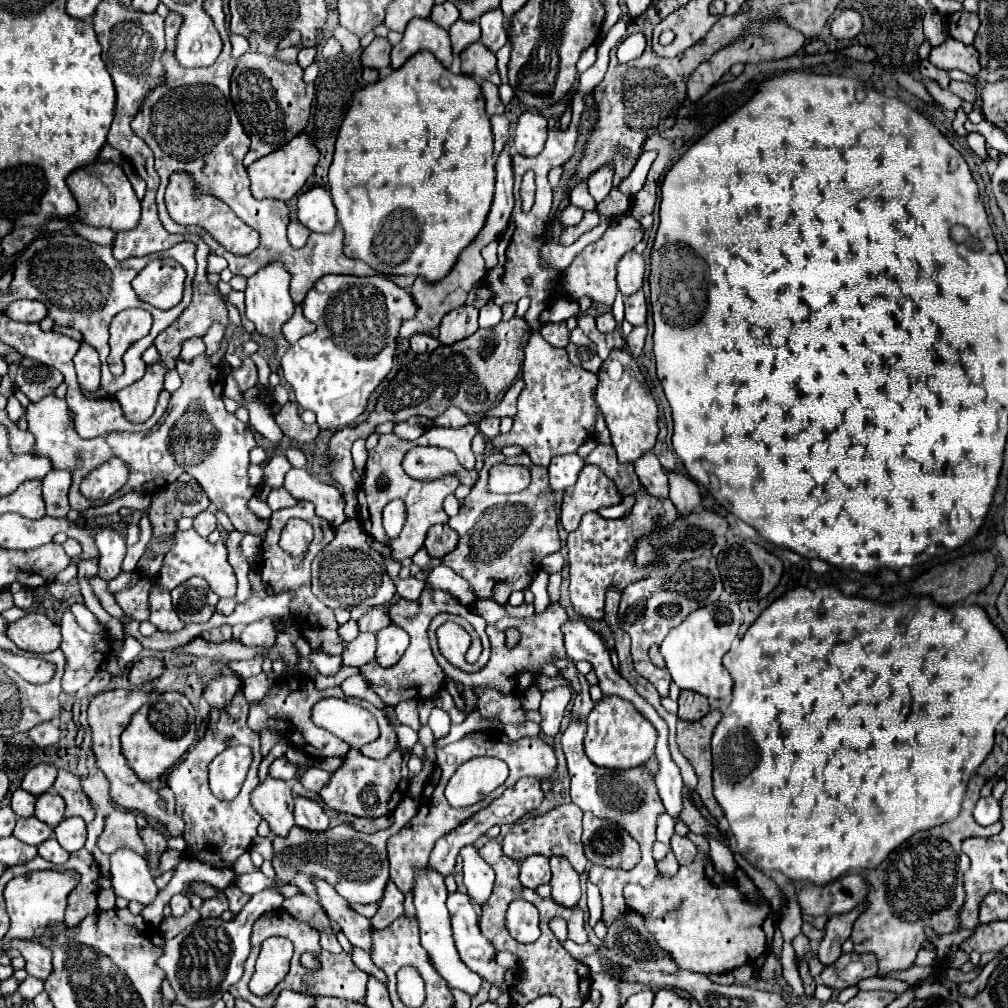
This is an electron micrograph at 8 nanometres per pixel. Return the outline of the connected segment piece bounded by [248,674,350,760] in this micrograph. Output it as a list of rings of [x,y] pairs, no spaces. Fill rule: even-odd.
[[[286,676],[280,678],[276,688],[268,694],[268,698],[260,704],[250,704],[250,714],[248,714],[248,726],[252,730],[262,730],[262,728],[270,728],[270,730],[278,730],[280,734],[288,736],[288,742],[302,750],[306,756],[310,756],[312,760],[322,760],[326,756],[338,756],[338,754],[346,754],[350,750],[350,746],[336,738],[332,732],[316,726],[312,722],[312,704],[320,702],[320,698],[344,698],[340,688],[328,688],[324,692],[318,692],[312,684],[312,680],[308,676]]]

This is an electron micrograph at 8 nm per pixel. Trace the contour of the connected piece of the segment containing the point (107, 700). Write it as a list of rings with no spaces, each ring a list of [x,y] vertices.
[[[146,684],[144,688],[134,688],[134,690],[108,690],[102,692],[98,696],[92,698],[90,706],[88,706],[88,724],[92,730],[92,752],[96,758],[96,768],[100,772],[104,772],[104,776],[110,782],[110,798],[112,802],[120,804],[126,810],[136,810],[142,814],[152,816],[154,820],[160,820],[168,826],[168,832],[172,836],[180,836],[184,830],[184,822],[180,816],[176,816],[174,812],[164,812],[158,806],[158,792],[156,788],[152,788],[148,782],[140,782],[140,778],[136,778],[136,774],[132,774],[132,768],[126,764],[122,752],[120,752],[120,734],[124,732],[126,724],[130,722],[130,716],[150,700],[150,684]]]

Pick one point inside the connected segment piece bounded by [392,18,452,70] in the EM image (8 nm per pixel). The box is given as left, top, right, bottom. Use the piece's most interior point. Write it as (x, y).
(421, 34)

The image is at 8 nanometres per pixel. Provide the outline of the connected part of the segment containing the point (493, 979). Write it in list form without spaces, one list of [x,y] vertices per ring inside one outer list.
[[[454,892],[454,894],[448,894],[448,910],[450,910],[450,916],[452,916],[452,932],[454,932],[454,942],[456,942],[456,948],[458,948],[458,954],[462,958],[462,962],[474,970],[476,974],[480,974],[484,980],[488,980],[492,986],[498,986],[500,994],[508,994],[508,984],[504,982],[504,974],[506,974],[506,968],[500,966],[496,962],[496,948],[492,946],[492,942],[488,938],[482,936],[480,928],[478,928],[478,914],[474,910],[474,906],[470,904],[470,898],[466,894],[460,894],[460,892]]]

